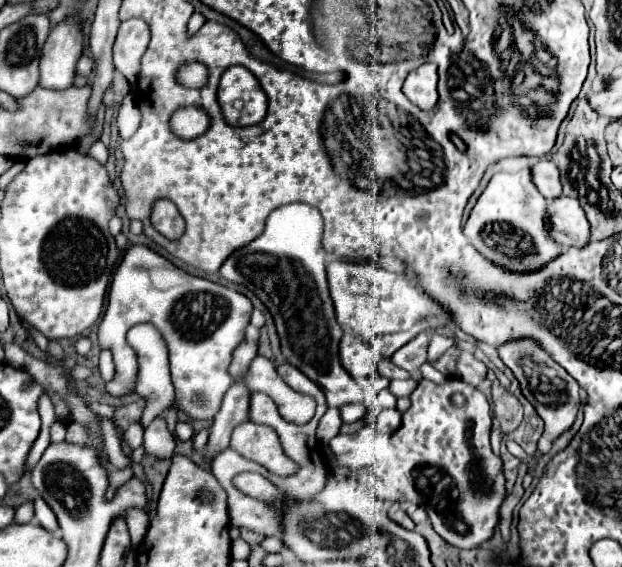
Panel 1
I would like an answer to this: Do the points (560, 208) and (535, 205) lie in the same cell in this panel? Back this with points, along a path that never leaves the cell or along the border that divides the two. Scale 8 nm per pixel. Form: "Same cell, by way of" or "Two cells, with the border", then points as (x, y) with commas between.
Two cells, with the border (549, 201), (547, 213), (549, 216), (551, 235), (552, 238), (555, 238), (555, 241), (559, 242), (563, 246), (563, 249), (565, 249)

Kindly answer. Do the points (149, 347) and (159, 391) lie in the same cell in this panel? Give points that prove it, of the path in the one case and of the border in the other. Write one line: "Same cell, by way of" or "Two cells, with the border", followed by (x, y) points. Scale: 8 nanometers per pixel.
Same cell, by way of (154, 369)

